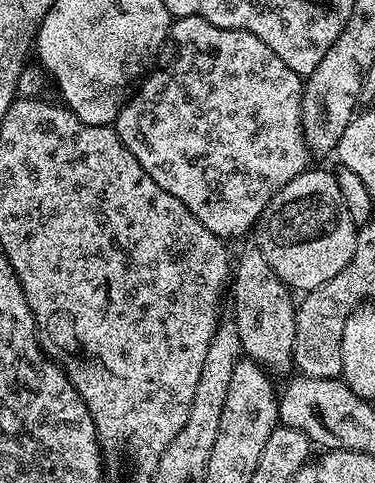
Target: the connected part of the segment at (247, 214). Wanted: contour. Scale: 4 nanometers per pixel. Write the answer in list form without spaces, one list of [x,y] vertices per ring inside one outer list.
[[[182,16],[170,23],[169,36],[165,39],[165,47],[161,49],[159,63],[140,81],[139,87],[117,115],[115,131],[127,150],[131,150],[135,158],[139,158],[139,166],[143,166],[143,170],[147,170],[147,174],[151,174],[151,178],[155,178],[155,182],[159,182],[159,186],[167,190],[167,194],[179,198],[179,202],[183,202],[183,206],[187,206],[187,210],[191,210],[191,214],[195,214],[195,218],[199,218],[199,222],[203,222],[207,230],[222,238],[241,236],[260,221],[273,195],[310,167],[309,145],[305,142],[305,135],[301,133],[302,87],[303,77],[291,70],[291,66],[287,66],[287,62],[283,62],[283,58],[279,58],[279,54],[275,54],[275,50],[271,50],[267,42],[255,38],[255,34],[244,32],[242,28],[220,28],[198,16]]]

